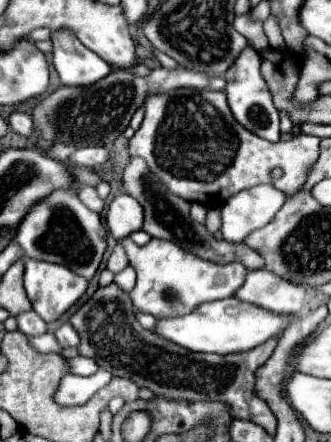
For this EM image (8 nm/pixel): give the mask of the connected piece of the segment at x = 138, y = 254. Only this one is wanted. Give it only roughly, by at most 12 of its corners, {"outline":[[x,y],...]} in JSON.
{"outline":[[169,240],[117,242],[137,270],[131,300],[155,318],[231,298],[247,268]]}

